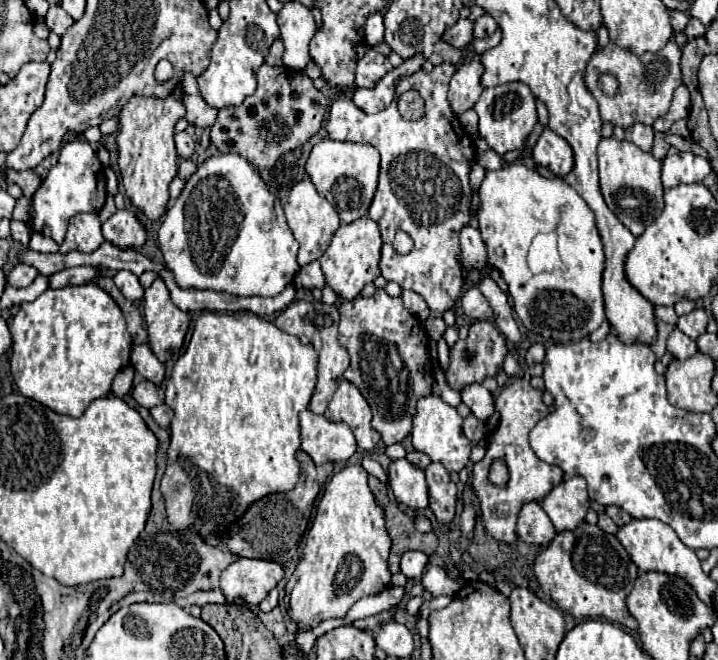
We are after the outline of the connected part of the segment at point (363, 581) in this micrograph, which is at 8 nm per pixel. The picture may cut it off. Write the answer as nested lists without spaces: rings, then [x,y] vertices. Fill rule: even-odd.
[[[349,465],[343,467],[339,473],[335,473],[325,487],[313,525],[305,539],[303,559],[299,561],[295,573],[291,575],[285,587],[289,595],[289,617],[297,623],[301,631],[317,627],[323,619],[333,619],[333,617],[343,619],[347,611],[353,607],[353,603],[357,603],[361,597],[381,593],[391,581],[391,571],[387,569],[391,539],[385,531],[383,511],[375,503],[373,493],[369,491],[367,477],[369,473],[361,465]]]

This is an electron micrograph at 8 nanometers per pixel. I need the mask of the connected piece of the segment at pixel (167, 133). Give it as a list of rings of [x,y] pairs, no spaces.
[[[133,95],[131,101],[119,113],[119,135],[117,135],[117,165],[125,193],[131,203],[141,209],[149,219],[159,219],[165,213],[169,201],[169,183],[177,175],[177,151],[175,151],[175,125],[185,117],[183,103],[169,97],[143,97]]]

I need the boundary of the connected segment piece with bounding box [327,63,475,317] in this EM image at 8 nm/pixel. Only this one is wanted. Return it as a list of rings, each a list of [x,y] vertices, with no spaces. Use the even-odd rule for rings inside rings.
[[[441,63],[431,73],[421,69],[403,77],[397,83],[393,103],[373,115],[361,111],[351,95],[341,95],[331,105],[327,119],[327,133],[331,139],[369,143],[381,153],[379,187],[369,207],[369,219],[379,225],[383,237],[381,275],[387,281],[399,283],[403,289],[419,293],[427,301],[431,317],[443,317],[447,309],[453,309],[463,289],[459,231],[469,223],[469,205],[473,197],[469,187],[469,165],[475,157],[475,145],[461,129],[447,101],[453,73],[455,67],[451,63]],[[409,89],[415,89],[425,99],[425,115],[417,121],[405,121],[397,111],[399,95]],[[397,229],[405,231],[415,241],[415,249],[409,255],[399,255],[391,249]]]

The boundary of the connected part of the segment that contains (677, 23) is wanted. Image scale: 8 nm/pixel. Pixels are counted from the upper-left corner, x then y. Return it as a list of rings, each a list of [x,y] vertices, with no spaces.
[[[675,9],[669,11],[669,17],[671,17],[671,25],[673,25],[675,31],[683,31],[685,25],[689,23],[689,17],[685,13],[681,13],[681,11],[675,11]]]

